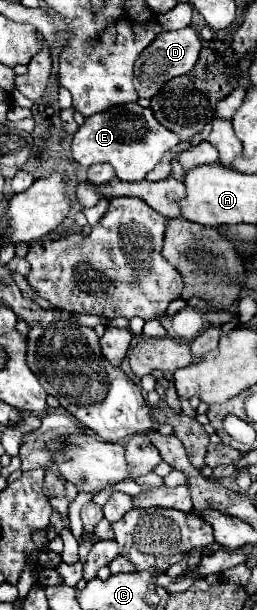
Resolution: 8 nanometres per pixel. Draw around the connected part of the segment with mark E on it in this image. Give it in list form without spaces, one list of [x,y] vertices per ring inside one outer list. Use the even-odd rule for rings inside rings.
[[[136,102],[112,106],[106,112],[86,118],[86,122],[78,128],[72,140],[72,158],[82,166],[92,166],[98,162],[108,162],[116,168],[116,176],[120,180],[138,182],[144,180],[148,172],[160,164],[162,156],[176,148],[182,140],[164,128],[152,114],[150,108],[142,108]]]

